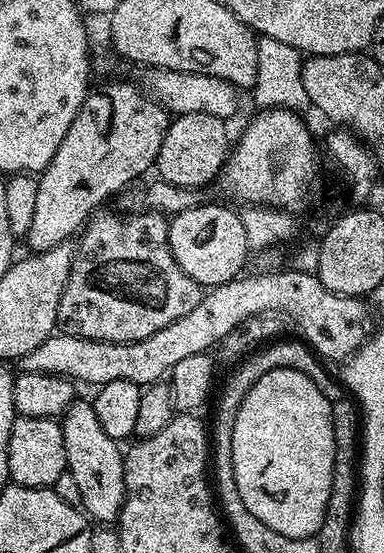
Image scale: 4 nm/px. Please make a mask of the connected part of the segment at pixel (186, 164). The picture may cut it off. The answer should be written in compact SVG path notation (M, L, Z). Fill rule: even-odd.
M184 114L174 116L168 130L164 134L164 142L160 146L160 154L156 165L157 179L168 182L173 188L192 188L202 190L206 183L217 181L222 167L226 164L226 157L232 151L232 136L226 133L227 121L216 114Z

